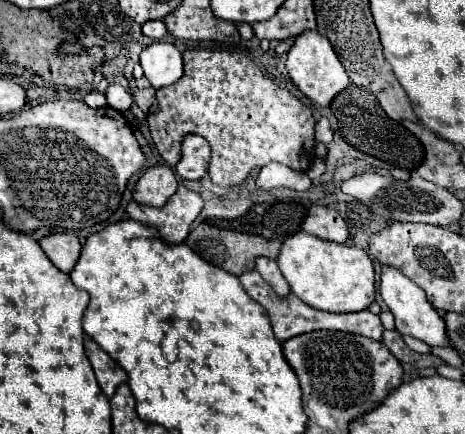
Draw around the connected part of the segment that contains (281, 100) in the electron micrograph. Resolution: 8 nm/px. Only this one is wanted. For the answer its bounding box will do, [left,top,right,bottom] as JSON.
[147,49,315,189]

